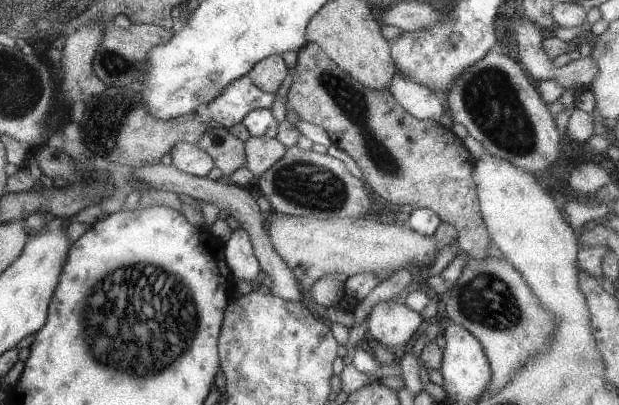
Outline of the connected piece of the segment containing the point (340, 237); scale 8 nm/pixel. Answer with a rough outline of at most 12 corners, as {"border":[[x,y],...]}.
{"border":[[273,211],[266,228],[302,302],[316,279],[433,266],[435,236],[376,218]]}

